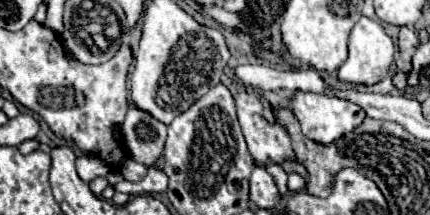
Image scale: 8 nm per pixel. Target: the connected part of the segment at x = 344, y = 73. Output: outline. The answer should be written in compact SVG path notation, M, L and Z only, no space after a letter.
M362 16L350 32L348 58L338 68L338 80L348 82L348 84L364 84L364 86L378 84L388 74L392 60L394 60L394 44L392 44L390 36L384 32L384 28L378 22Z

